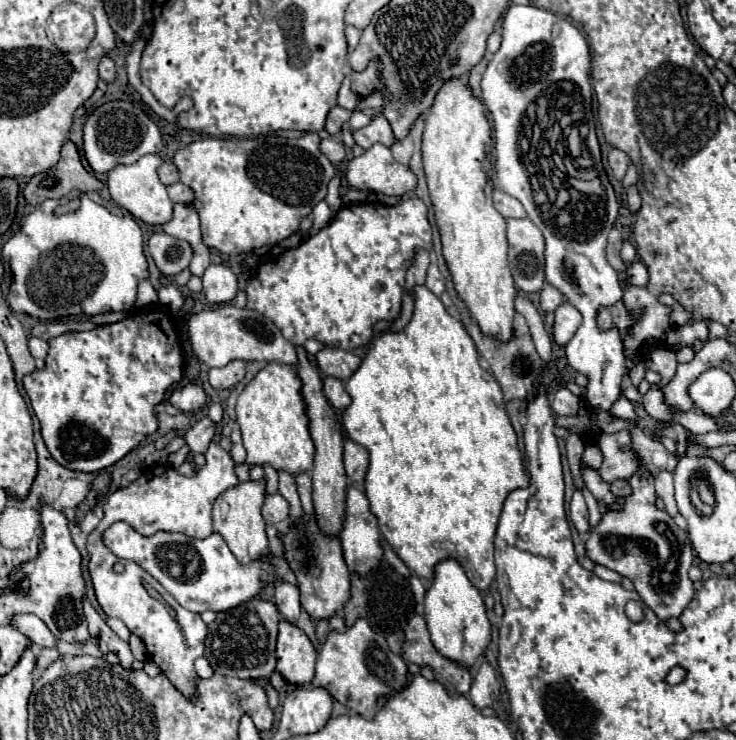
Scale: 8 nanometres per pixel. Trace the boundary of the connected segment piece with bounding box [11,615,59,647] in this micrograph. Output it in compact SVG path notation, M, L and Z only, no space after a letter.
M15 615L11 621L25 637L29 637L39 647L57 647L57 637L47 629L47 625L37 615Z

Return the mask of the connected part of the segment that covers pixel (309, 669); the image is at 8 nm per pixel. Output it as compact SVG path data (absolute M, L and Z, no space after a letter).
M279 621L277 671L291 685L311 685L317 653L309 637L293 623Z

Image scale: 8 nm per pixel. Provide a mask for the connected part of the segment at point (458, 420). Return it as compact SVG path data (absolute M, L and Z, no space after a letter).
M415 285L415 309L411 321L397 333L379 333L367 347L365 357L359 365L359 369L345 381L345 391L351 395L351 405L343 411L341 423L345 429L345 435L363 445L369 451L369 469L365 475L365 495L369 499L371 513L377 517L379 529L385 537L385 541L393 547L393 551L407 563L407 567L417 573L419 577L433 577L433 567L443 559L457 559L469 581L481 591L489 591L493 579L495 579L495 563L493 563L493 541L495 541L495 529L497 521L503 509L505 497L521 487L529 485L529 475L523 467L523 457L517 447L517 435L511 427L511 421L507 419L505 407L503 407L503 393L499 391L499 383L495 383L495 377L481 369L479 357L475 351L475 345L471 343L471 337L463 329L463 325L449 315L449 311L443 307L441 299L433 295L425 285Z

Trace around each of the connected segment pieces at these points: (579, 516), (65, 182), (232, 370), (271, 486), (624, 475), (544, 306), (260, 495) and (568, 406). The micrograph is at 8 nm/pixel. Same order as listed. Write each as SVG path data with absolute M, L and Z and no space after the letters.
M581 491L573 493L571 505L569 505L569 517L575 525L575 529L579 531L581 539L587 539L587 531L589 531L589 513L587 513L587 505L585 499L581 495Z
M67 141L61 149L61 159L45 173L31 177L23 189L23 197L29 205L39 205L45 199L61 199L71 189L101 191L103 183L91 175L83 165L73 141Z
M231 361L225 367L209 371L209 383L215 389L229 389L245 377L245 361Z
M270 465L262 466L265 472L266 478L266 493L274 494L276 493L276 479L278 479L278 473Z
M619 431L613 435L601 435L599 447L603 451L603 467L599 475L613 483L615 479L629 479L639 463L631 451L631 433Z
M545 285L541 291L541 311L543 313L555 311L561 303L563 303L563 295L559 295L559 291L555 291L555 287Z
M265 481L255 483L239 483L237 487L225 491L213 507L213 529L219 533L225 543L229 545L235 559L243 565L257 561L267 551L267 535L265 535L265 521L261 517L261 507L265 499Z
M561 387L561 389L555 391L551 407L553 407L555 415L577 415L577 409L579 409L579 397L575 397L569 389Z

